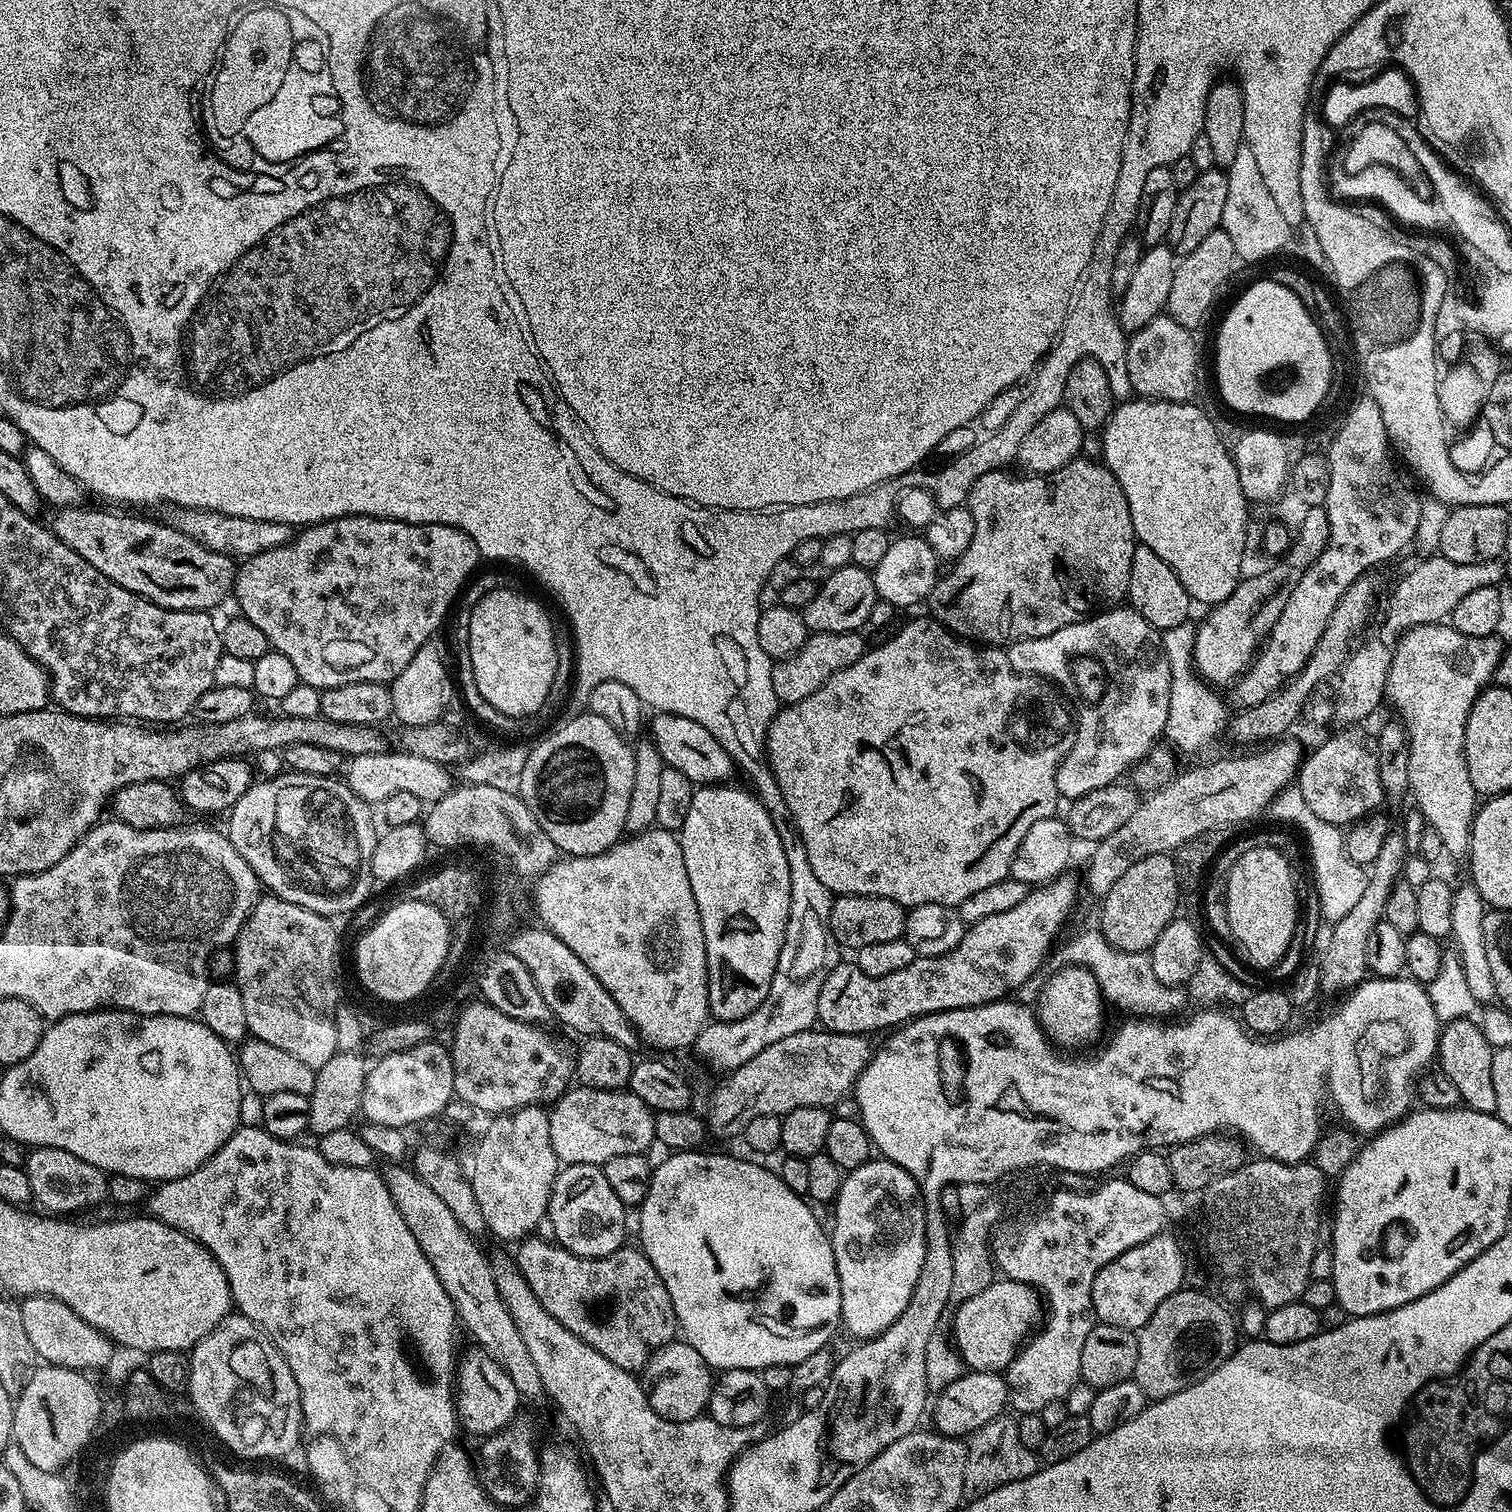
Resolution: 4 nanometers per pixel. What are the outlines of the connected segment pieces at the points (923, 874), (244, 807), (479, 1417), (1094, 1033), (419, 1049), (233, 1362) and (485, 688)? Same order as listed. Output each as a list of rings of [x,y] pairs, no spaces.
[[[934,618],[927,619],[912,620],[877,648],[869,647],[854,666],[846,666],[846,670],[838,670],[838,674],[826,678],[810,698],[781,707],[768,727],[768,765],[778,782],[778,790],[782,790],[782,798],[786,806],[790,806],[792,821],[796,823],[802,842],[806,842],[806,854],[814,875],[836,896],[881,896],[904,905],[905,909],[922,906],[926,902],[956,908],[966,902],[970,894],[978,894],[986,883],[984,872],[992,872],[996,868],[996,836],[984,831],[1004,820],[1004,860],[1011,862],[1018,846],[1022,846],[1022,838],[1026,838],[1026,830],[1030,830],[1034,822],[1042,822],[1042,818],[1056,816],[1056,804],[1061,803],[1058,786],[1055,785],[1061,753],[1031,756],[1029,747],[1020,745],[1010,729],[1014,720],[1012,711],[1022,700],[1025,677],[1014,670],[1007,651],[1000,646],[969,642],[949,632]]]
[[[284,770],[278,776],[257,779],[238,798],[226,816],[226,835],[271,895],[294,902],[294,906],[306,906],[314,914],[337,918],[343,912],[352,914],[364,907],[374,889],[372,859],[378,831],[372,812],[370,805],[358,798],[343,779]]]
[[[483,1350],[463,1353],[458,1368],[458,1379],[454,1385],[456,1398],[456,1418],[461,1429],[473,1432],[476,1438],[487,1438],[503,1428],[509,1427],[517,1419],[516,1407],[522,1404],[522,1397],[516,1392],[510,1374],[494,1362]]]
[[[1064,966],[1059,970],[1061,972],[1056,972],[1049,978],[1048,985],[1040,996],[1040,1008],[1038,1007],[1040,1026],[1044,1030],[1044,1035],[1053,1044],[1068,1050],[1084,1050],[1097,1043],[1095,1040],[1099,1038],[1100,1031],[1104,1028],[1104,1008],[1106,1009],[1104,994],[1094,974],[1090,974],[1090,970],[1079,966]]]
[[[435,1042],[419,1044],[410,1050],[391,1052],[388,1056],[379,1057],[368,1069],[366,1086],[362,1090],[362,1106],[360,1111],[363,1119],[381,1126],[390,1126],[401,1130],[407,1129],[407,1124],[420,1124],[431,1116],[439,1117],[444,1107],[454,1097],[454,1066],[452,1053]]]
[[[230,1314],[191,1349],[186,1392],[201,1421],[233,1453],[258,1454],[258,1458],[264,1462],[268,1456],[286,1455],[300,1440],[302,1417],[298,1382],[294,1382],[290,1366],[272,1345],[268,1335],[244,1316]]]
[[[501,586],[472,606],[468,649],[478,694],[507,716],[534,716],[547,702],[554,686],[556,656],[554,622],[536,600]]]

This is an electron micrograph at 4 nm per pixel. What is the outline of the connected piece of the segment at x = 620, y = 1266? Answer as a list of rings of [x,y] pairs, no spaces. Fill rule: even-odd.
[[[533,1234],[519,1241],[517,1248],[520,1249],[514,1255],[516,1268],[522,1278],[526,1278],[526,1286],[534,1290],[534,1298],[538,1298],[538,1302],[542,1302],[546,1311],[566,1326],[570,1334],[598,1350],[598,1354],[610,1358],[614,1366],[622,1366],[622,1370],[633,1374],[639,1373],[639,1368],[640,1371],[647,1369],[652,1354],[662,1346],[673,1343],[678,1336],[670,1294],[666,1294],[666,1286],[662,1278],[658,1278],[658,1270],[654,1270],[650,1258],[636,1246],[619,1248],[609,1256],[576,1256],[548,1240],[543,1240],[540,1234]]]

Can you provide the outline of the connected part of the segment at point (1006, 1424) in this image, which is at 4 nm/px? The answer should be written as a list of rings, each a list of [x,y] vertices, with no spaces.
[[[1005,1414],[986,1422],[977,1432],[967,1437],[968,1457],[966,1458],[966,1482],[964,1495],[968,1500],[977,1500],[990,1490],[998,1490],[998,1486],[1006,1486],[1010,1482],[1018,1482],[1022,1478],[1030,1478],[1038,1467],[1038,1456],[1031,1448],[1027,1448],[1018,1435],[1018,1423],[1011,1415]]]

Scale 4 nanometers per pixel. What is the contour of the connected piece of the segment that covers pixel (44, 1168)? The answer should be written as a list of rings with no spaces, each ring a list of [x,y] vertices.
[[[32,1148],[27,1153],[23,1167],[26,1178],[30,1178],[32,1199],[48,1214],[74,1214],[83,1208],[95,1209],[108,1200],[108,1176],[98,1166],[74,1158],[70,1150],[57,1148]]]

